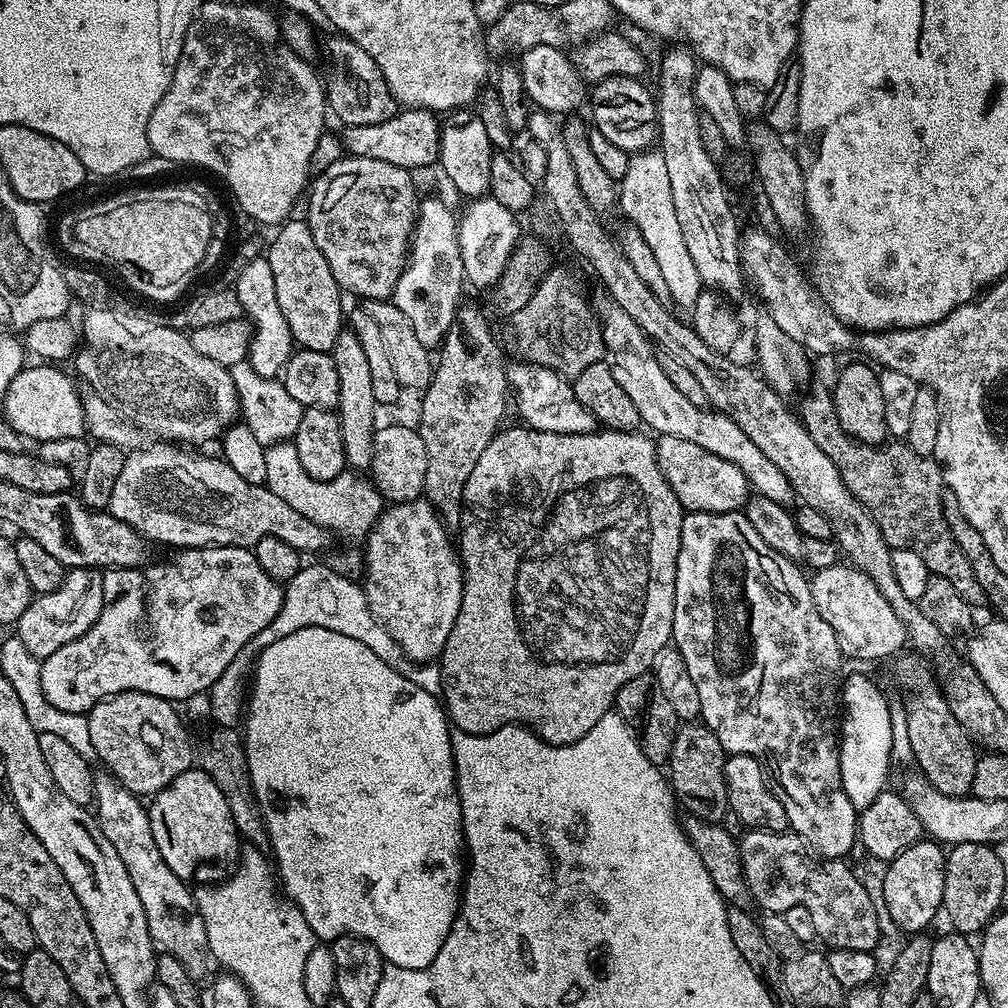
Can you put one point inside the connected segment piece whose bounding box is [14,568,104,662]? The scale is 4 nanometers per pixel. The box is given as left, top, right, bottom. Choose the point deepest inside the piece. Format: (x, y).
(53, 620)

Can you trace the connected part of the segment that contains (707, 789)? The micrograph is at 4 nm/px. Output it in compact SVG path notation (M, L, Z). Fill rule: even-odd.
M703 722L695 723L681 723L677 727L672 753L668 755L666 768L670 773L673 793L682 805L683 811L685 808L685 813L691 816L697 816L698 819L711 824L718 824L720 819L730 811L724 773L726 753L722 742L718 742L716 733L711 732Z

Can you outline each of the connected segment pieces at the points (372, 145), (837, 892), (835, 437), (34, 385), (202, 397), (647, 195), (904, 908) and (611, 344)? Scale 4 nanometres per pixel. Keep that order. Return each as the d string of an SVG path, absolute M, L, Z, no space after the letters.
M426 108L397 111L386 122L374 126L347 125L342 132L342 143L347 155L358 158L374 158L378 162L390 162L399 168L417 170L427 164L435 165L440 150L441 121Z
M748 830L739 837L740 865L746 878L748 894L753 905L757 904L765 913L785 912L790 906L806 906L810 910L810 918L814 922L816 940L828 944L829 949L862 950L872 952L875 944L882 939L878 917L874 912L873 903L863 885L861 877L847 868L844 860L825 860L809 854L802 849L801 841L795 832L765 832L763 830Z
M827 387L816 388L798 409L798 417L814 443L834 462L842 476L842 482L862 502L864 509L872 515L882 538L889 548L914 550L922 562L926 562L929 573L946 578L958 594L973 606L985 603L982 586L966 562L966 554L958 550L950 526L944 517L944 476L940 465L932 456L918 454L904 442L885 442L879 446L862 444L842 430L838 414L834 410L832 393Z
M36 362L33 368L24 366L20 372L15 374L5 392L5 400L2 403L3 419L15 432L25 441L39 442L41 440L53 440L54 438L81 438L85 435L84 426L84 402L81 389L76 389L77 381L71 375L63 372L63 367L52 362Z
M92 308L85 314L84 321L78 324L78 332L82 343L74 353L75 375L81 381L84 379L91 391L106 398L106 402L110 402L114 410L134 422L134 426L141 428L145 434L152 435L153 432L161 441L179 442L184 446L204 444L216 435L217 439L222 429L241 415L239 396L235 392L229 369L198 354L198 350L190 346L183 331L180 333L176 328L156 324L153 328L142 329L141 332L124 332L123 322L110 309Z
M660 150L639 152L629 159L626 174L618 182L618 208L632 219L629 221L649 243L674 304L680 308L684 307L684 310L691 309L692 303L702 290L702 283L683 241L677 215L674 214L669 175Z
M921 838L890 861L884 880L887 909L895 927L906 934L920 934L941 911L944 903L945 849L931 838Z
M600 294L596 304L594 300L594 315L600 326L606 363L614 374L614 382L618 382L618 386L622 386L622 390L626 390L627 396L634 402L640 423L645 429L653 428L657 437L686 438L686 442L694 442L694 446L702 446L702 450L710 450L710 454L718 454L718 458L726 458L726 462L734 462L734 466L746 474L749 485L759 495L770 498L770 502L791 505L794 493L786 474L774 466L762 454L762 450L758 450L758 446L754 446L754 442L731 417L715 410L698 408L679 393L670 378L666 378L652 340L640 329L638 322L634 322L634 318L630 318L630 314L618 306L618 302L606 294Z

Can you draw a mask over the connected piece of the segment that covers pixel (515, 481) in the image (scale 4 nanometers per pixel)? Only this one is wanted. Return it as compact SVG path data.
M504 426L504 427L501 427L501 429L500 429L500 431L499 431L499 432L497 432L497 434L496 434L496 437L494 437L494 438L493 438L493 439L492 439L492 441L491 441L491 442L490 442L490 446L486 446L486 450L482 450L482 458L478 458L478 462L477 462L477 464L476 464L476 465L475 465L475 466L474 466L474 470L470 470L470 478L466 478L466 490L465 490L465 491L464 491L464 510L463 510L463 513L462 513L462 523L461 523L461 524L460 524L460 525L459 525L459 528L458 528L458 531L460 531L460 544L459 544L459 540L458 540L458 555L459 555L459 557L460 557L460 559L461 559L461 561L462 561L462 567L463 567L463 570L464 570L464 593L463 593L463 594L462 594L462 606L461 606L461 607L460 607L460 609L459 609L459 610L458 610L458 618L457 618L457 619L456 619L456 621L455 621L455 622L454 622L454 630L450 630L450 638L446 638L446 646L445 646L445 647L444 647L444 653L442 653L442 654L441 654L441 655L440 655L440 658L439 658L439 661L438 661L438 667L439 667L439 669L440 669L440 682L441 682L441 685L442 685L442 693L443 693L443 692L444 692L444 696L443 696L443 695L442 695L442 704L443 704L443 707L444 707L444 708L445 708L445 709L446 709L446 715L447 715L447 717L448 717L448 719L449 719L449 721L451 721L451 723L452 723L452 724L453 724L453 725L455 725L455 727L456 727L456 728L457 728L457 729L459 729L459 731L462 731L462 732L469 732L469 733L470 733L470 734L474 734L474 735L475 735L475 736L481 736L481 735L482 735L482 734L490 734L490 733L491 733L491 732L493 732L493 731L494 731L494 730L498 730L498 729L499 729L499 728L505 728L505 727L506 727L506 726L510 726L510 725L511 725L511 724L519 724L519 725L521 725L521 726L527 726L527 727L529 727L529 728L531 728L531 729L532 729L532 731L533 731L533 732L535 732L535 733L536 733L536 735L537 735L537 736L539 736L539 737L540 737L540 739L542 739L542 740L545 740L545 742L546 742L546 743L547 743L547 744L572 744L572 743L573 743L573 742L575 742L575 740L581 740L581 738L583 738L583 736L585 736L585 735L586 735L586 734L590 734L590 730L594 730L594 726L598 726L598 722L599 722L599 721L600 721L600 719L601 719L601 718L602 718L602 717L604 717L604 715L606 715L606 713L608 713L608 712L610 712L610 711L613 711L613 708L614 708L614 705L615 705L615 702L616 702L616 695L617 695L617 694L618 694L618 690L622 690L622 686L626 686L626 682L630 682L630 678L638 678L638 677L639 677L639 676L642 676L642 675L645 675L645 673L647 673L647 672L648 672L648 671L649 671L649 669L651 669L651 668L648 668L648 667L650 667L650 666L651 666L651 664L652 664L652 663L654 663L654 662L655 662L655 660L656 660L656 655L658 655L658 654L659 654L659 652L660 652L660 651L662 651L662 650L663 650L663 648L664 648L664 647L666 647L666 646L667 646L667 647L669 647L669 644L670 644L670 641L671 641L671 638L672 638L672 619L673 619L673 618L674 618L674 582L675 582L675 581L676 581L676 567L677 567L677 566L678 566L678 550L679 550L679 549L680 549L680 539L681 539L681 538L682 538L682 522L683 522L683 521L684 521L684 518L685 518L685 515L686 515L686 509L685 509L685 508L684 508L684 507L683 507L683 506L681 506L681 505L680 505L680 503L679 503L679 502L678 502L678 498L677 498L677 497L676 497L676 495L675 495L675 494L674 494L674 490L670 490L670 482L666 482L666 478L665 478L665 477L664 477L664 475L663 475L663 474L662 474L662 470L661 470L661 469L660 469L660 467L659 467L659 466L658 466L658 458L657 458L657 457L656 457L656 446L655 446L655 443L653 443L653 441L652 441L652 440L651 440L651 439L650 439L650 440L649 440L649 441L648 441L648 440L647 440L647 438L646 438L646 437L644 437L644 436L640 436L640 435L641 435L641 433L640 433L640 432L639 432L639 431L635 431L635 432L613 432L613 431L611 431L611 430L597 430L597 431L595 431L595 432L587 432L587 433L586 433L586 434L554 434L554 433L553 433L553 432L540 432L540 431L538 431L538 429L537 429L537 428L530 428L530 427L527 427L527 426L519 426L519 427L520 427L520 428L508 428L508 426Z

